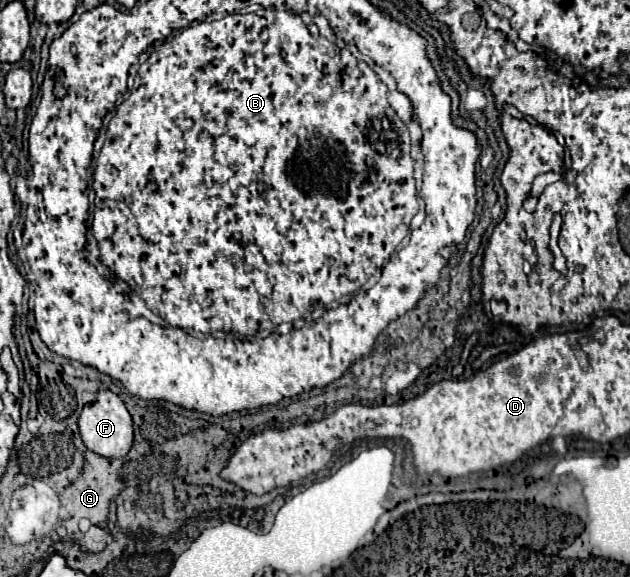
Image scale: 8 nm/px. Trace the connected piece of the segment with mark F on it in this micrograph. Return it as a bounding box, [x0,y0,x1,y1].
[80,390,134,458]

